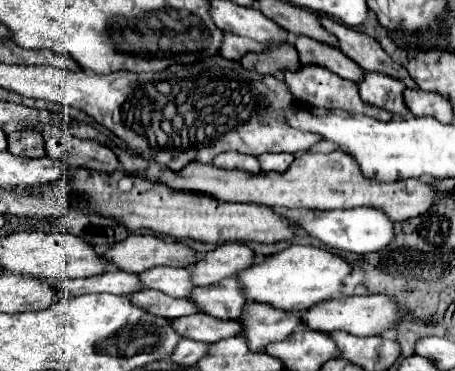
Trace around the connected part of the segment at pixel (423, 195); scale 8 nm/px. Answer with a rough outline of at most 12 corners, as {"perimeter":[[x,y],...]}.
{"perimeter":[[343,150],[289,172],[163,168],[159,184],[271,208],[375,206],[393,222],[433,208],[423,180],[365,178]]}

